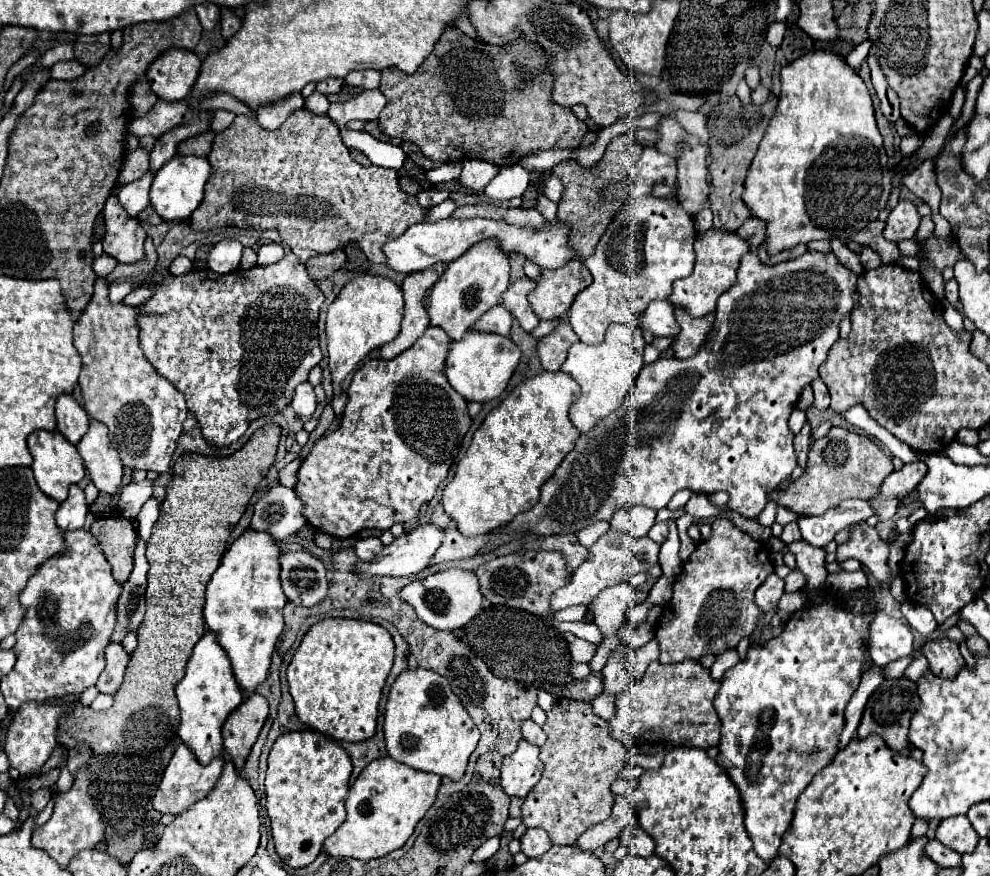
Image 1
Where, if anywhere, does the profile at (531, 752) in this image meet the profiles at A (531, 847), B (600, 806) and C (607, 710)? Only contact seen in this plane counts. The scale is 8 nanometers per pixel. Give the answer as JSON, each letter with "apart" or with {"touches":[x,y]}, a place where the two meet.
{"A":"apart","B":{"touches":[541,773]},"C":"apart"}

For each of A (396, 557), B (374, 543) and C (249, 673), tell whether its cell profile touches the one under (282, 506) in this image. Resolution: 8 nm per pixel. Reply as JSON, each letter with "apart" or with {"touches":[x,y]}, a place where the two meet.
{"A":"apart","B":"apart","C":{"touches":[264,531]}}

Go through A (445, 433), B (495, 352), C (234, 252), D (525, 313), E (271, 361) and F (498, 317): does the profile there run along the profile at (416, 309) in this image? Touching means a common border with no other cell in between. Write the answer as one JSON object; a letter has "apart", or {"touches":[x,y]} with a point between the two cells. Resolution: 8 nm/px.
{"A":{"touches":[406,348]},"B":"apart","C":"apart","D":"apart","E":"apart","F":"apart"}

